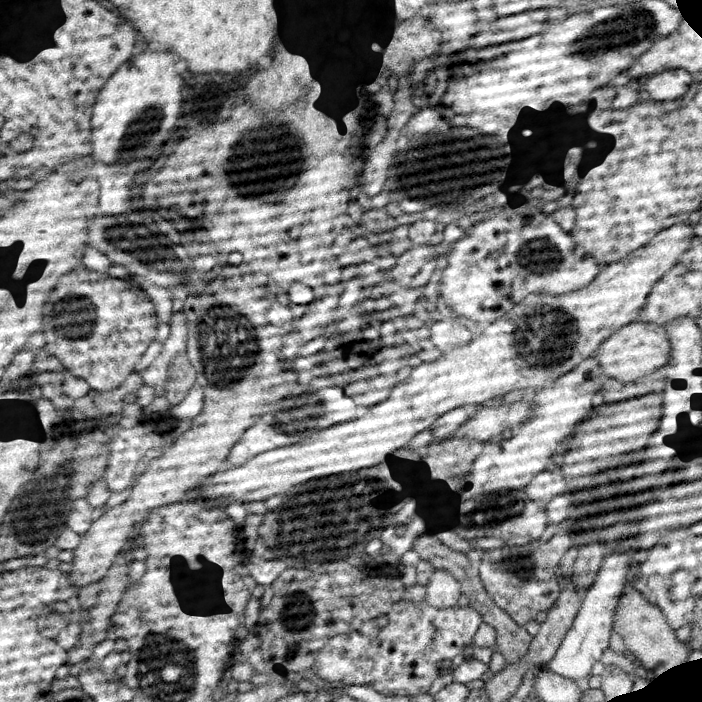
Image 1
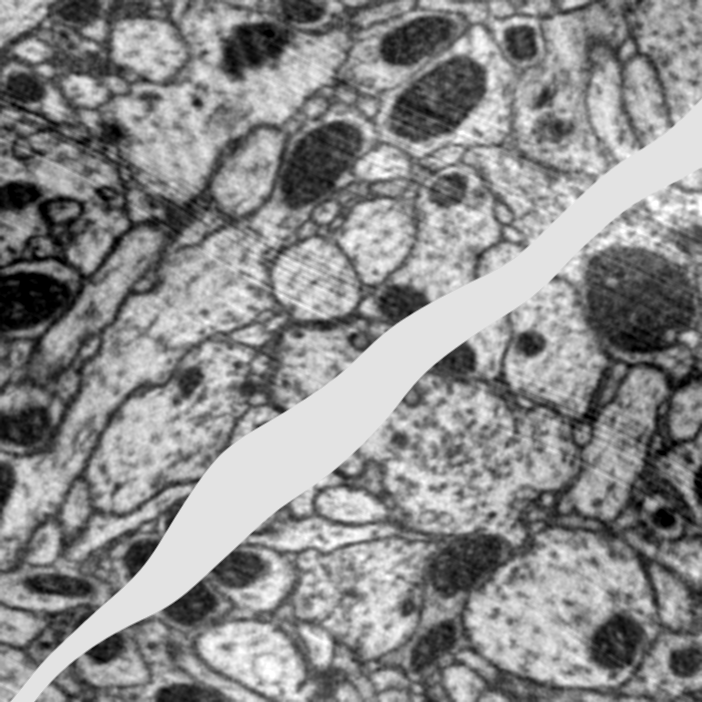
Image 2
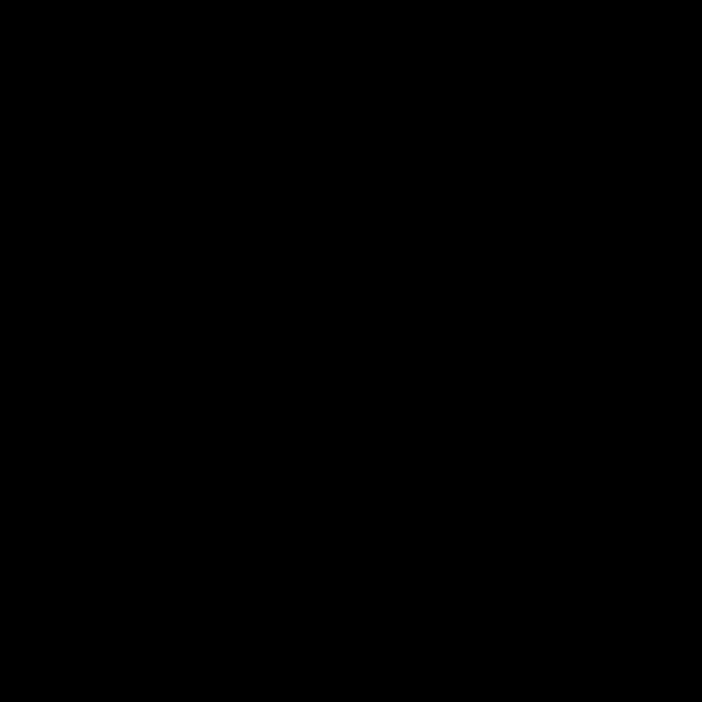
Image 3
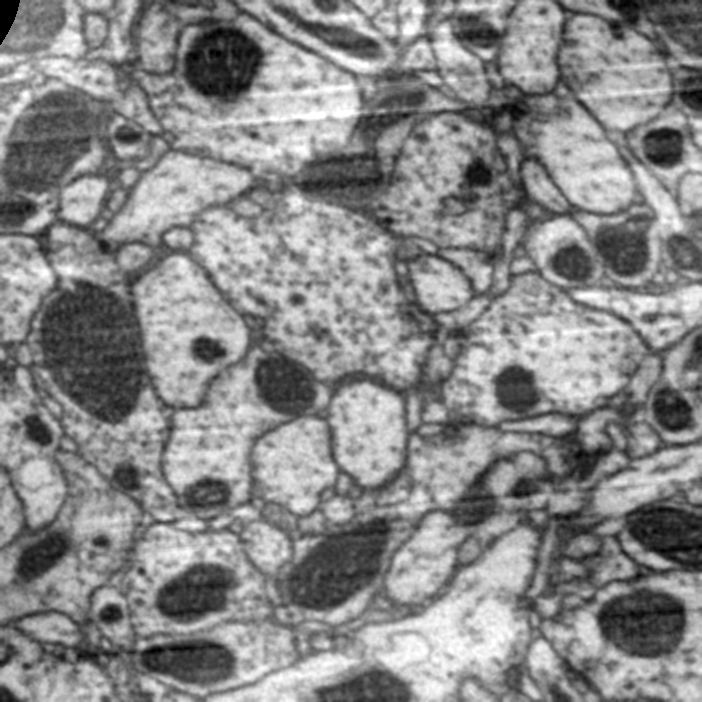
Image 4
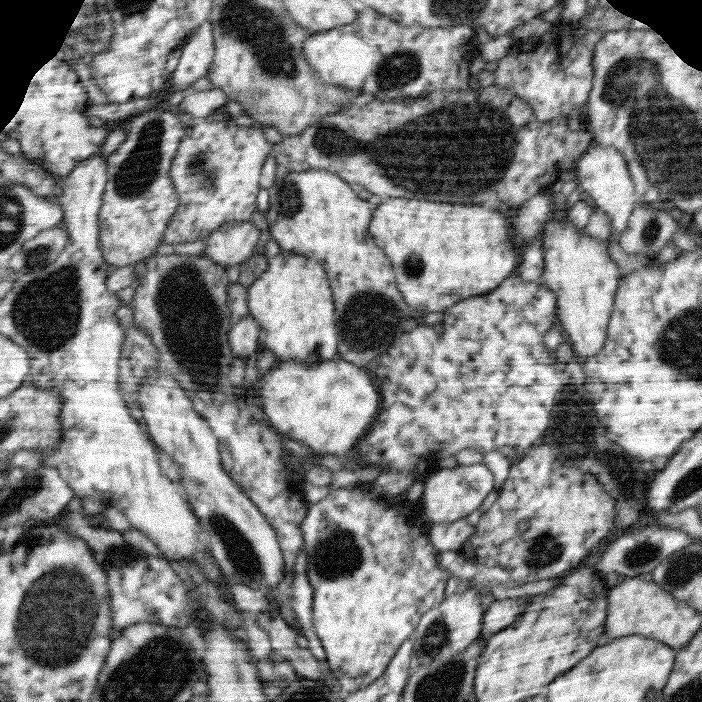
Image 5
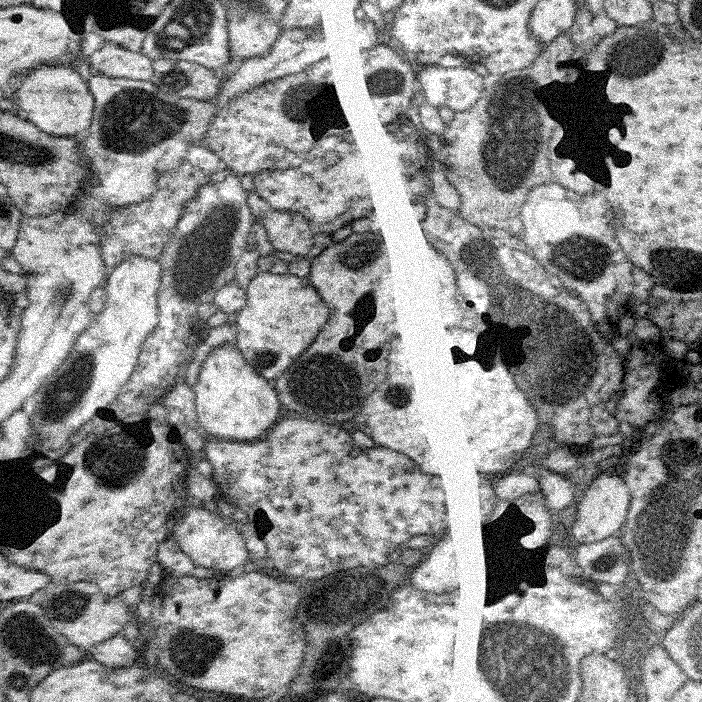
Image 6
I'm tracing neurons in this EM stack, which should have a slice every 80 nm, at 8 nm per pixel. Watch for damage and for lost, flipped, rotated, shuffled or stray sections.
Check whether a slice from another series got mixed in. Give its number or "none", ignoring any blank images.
1

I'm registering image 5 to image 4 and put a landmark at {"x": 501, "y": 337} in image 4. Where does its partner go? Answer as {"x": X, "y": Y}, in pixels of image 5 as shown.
{"x": 388, "y": 554}

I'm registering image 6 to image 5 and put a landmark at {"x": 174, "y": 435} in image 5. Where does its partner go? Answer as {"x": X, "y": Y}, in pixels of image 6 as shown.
{"x": 126, "y": 290}

